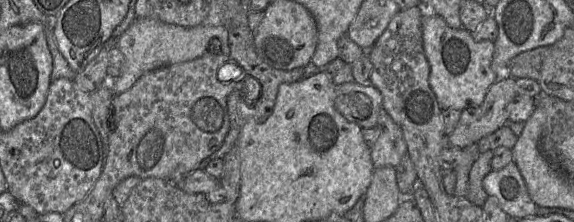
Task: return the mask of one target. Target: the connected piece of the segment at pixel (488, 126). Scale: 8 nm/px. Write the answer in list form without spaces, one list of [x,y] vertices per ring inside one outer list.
[[[510,76],[496,81],[480,105],[462,110],[454,131],[447,136],[447,144],[465,149],[504,126],[509,103],[516,95],[515,78]]]

